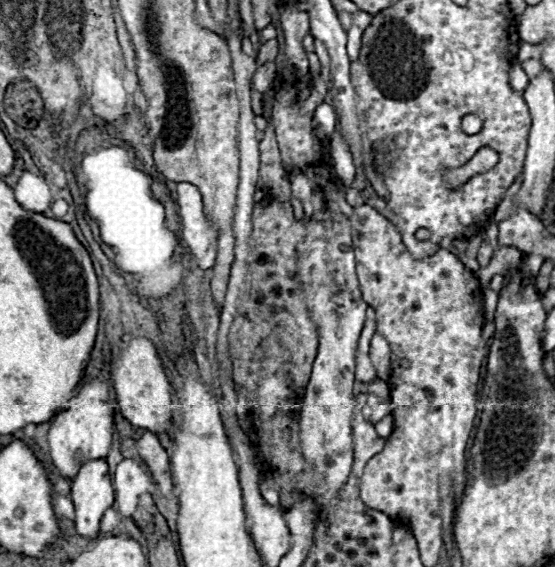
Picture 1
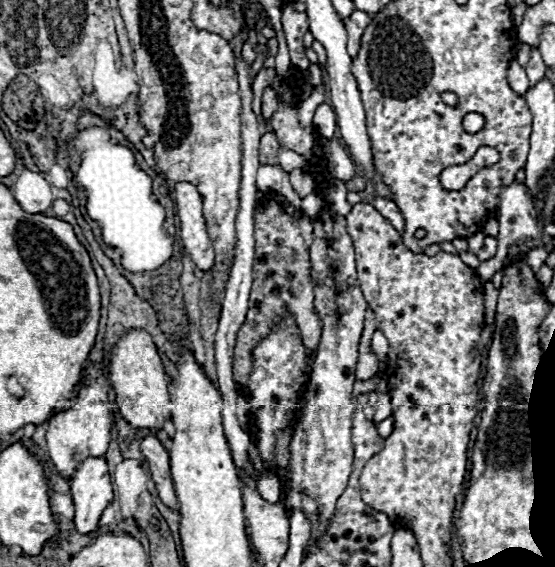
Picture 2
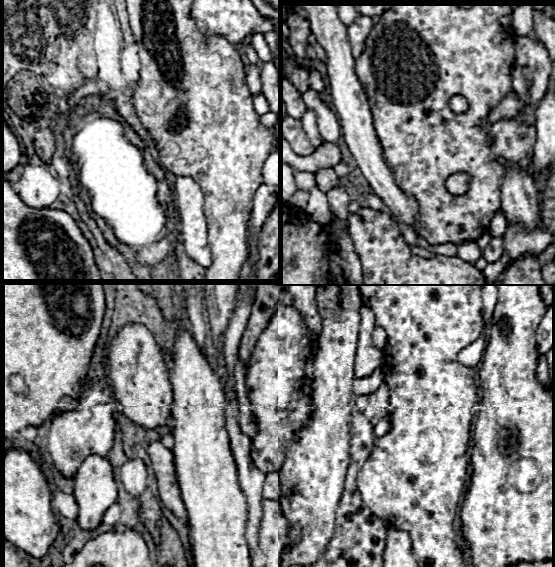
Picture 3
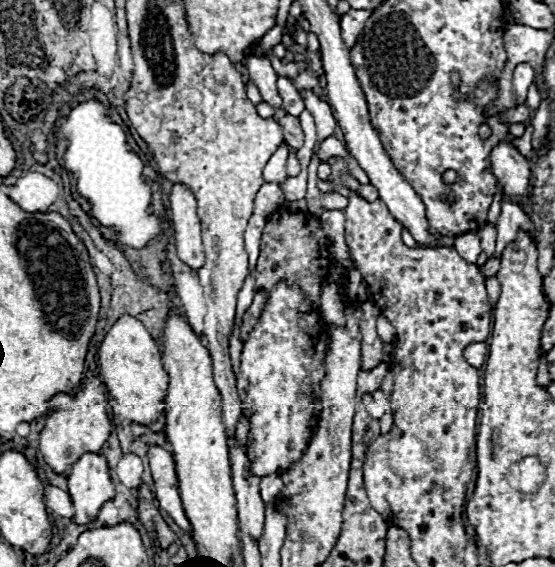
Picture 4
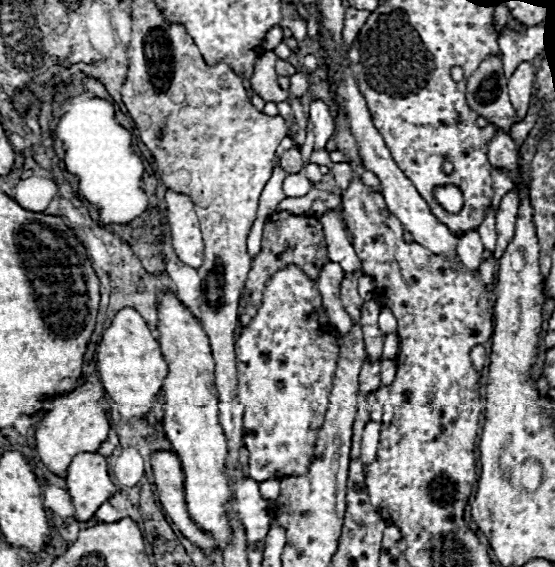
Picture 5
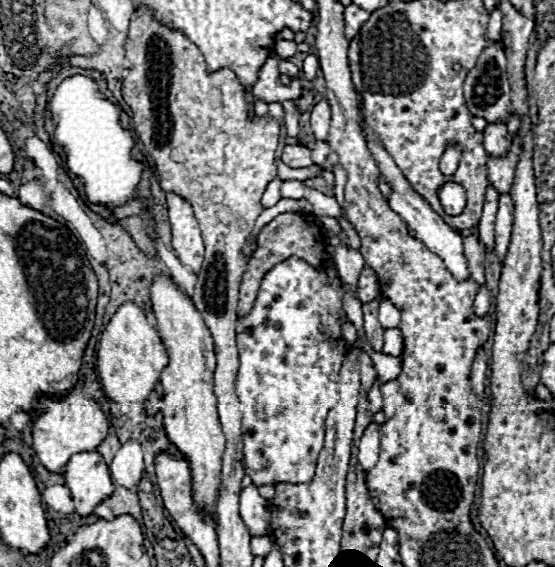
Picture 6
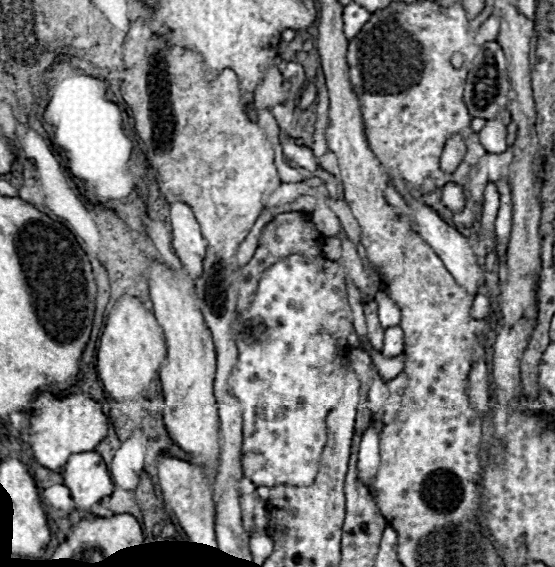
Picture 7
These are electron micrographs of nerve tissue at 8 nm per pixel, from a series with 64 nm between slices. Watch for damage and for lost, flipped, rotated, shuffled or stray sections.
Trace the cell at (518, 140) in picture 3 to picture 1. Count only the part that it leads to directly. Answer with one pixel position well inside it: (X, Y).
(424, 64)

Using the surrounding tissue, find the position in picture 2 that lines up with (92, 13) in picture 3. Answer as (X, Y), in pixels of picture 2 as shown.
(88, 18)

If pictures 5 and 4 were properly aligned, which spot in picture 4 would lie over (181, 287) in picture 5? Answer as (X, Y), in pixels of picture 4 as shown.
(181, 287)

